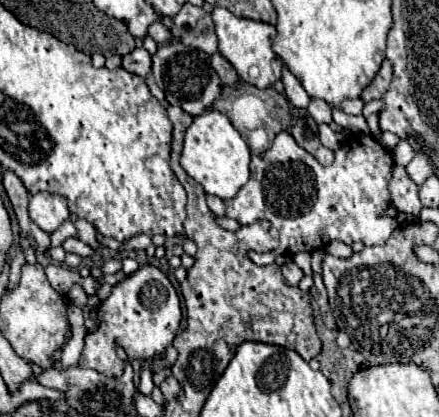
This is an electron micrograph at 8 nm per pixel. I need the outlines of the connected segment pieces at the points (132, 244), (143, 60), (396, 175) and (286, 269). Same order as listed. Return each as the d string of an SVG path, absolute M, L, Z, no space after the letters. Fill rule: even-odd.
M141 234L123 241L126 250L145 250L149 245L152 244L151 237Z
M137 47L131 53L123 55L123 69L139 77L145 77L151 71L151 55L143 47Z
M397 165L393 171L393 179L389 183L389 191L391 191L391 203L397 211L403 213L413 213L419 215L421 211L421 201L417 197L417 185L415 181L409 177L409 173L405 171L403 165Z
M287 261L281 269L283 269L283 277L285 277L287 285L299 285L299 281L303 277L303 271L293 261Z

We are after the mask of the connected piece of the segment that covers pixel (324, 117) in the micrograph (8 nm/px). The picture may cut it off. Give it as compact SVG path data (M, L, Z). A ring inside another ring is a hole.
M311 99L307 113L317 121L317 123L331 123L331 107L327 107L327 103L323 103L323 99Z

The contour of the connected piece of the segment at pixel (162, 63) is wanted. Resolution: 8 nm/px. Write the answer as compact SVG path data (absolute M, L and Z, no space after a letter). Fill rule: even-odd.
M171 41L169 45L157 49L157 53L153 55L153 77L157 81L157 87L165 93L169 105L181 107L191 117L197 117L207 109L211 109L215 99L221 95L221 87L223 87L219 75L211 67L211 57L179 41Z

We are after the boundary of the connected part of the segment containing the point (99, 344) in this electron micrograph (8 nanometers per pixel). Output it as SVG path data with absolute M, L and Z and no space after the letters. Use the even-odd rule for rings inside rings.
M145 265L113 287L111 295L97 307L97 317L97 329L85 335L85 349L77 365L95 369L109 377L119 377L125 369L125 361L117 357L117 347L125 349L129 361L149 361L163 355L167 345L173 343L181 323L179 295L157 267Z

